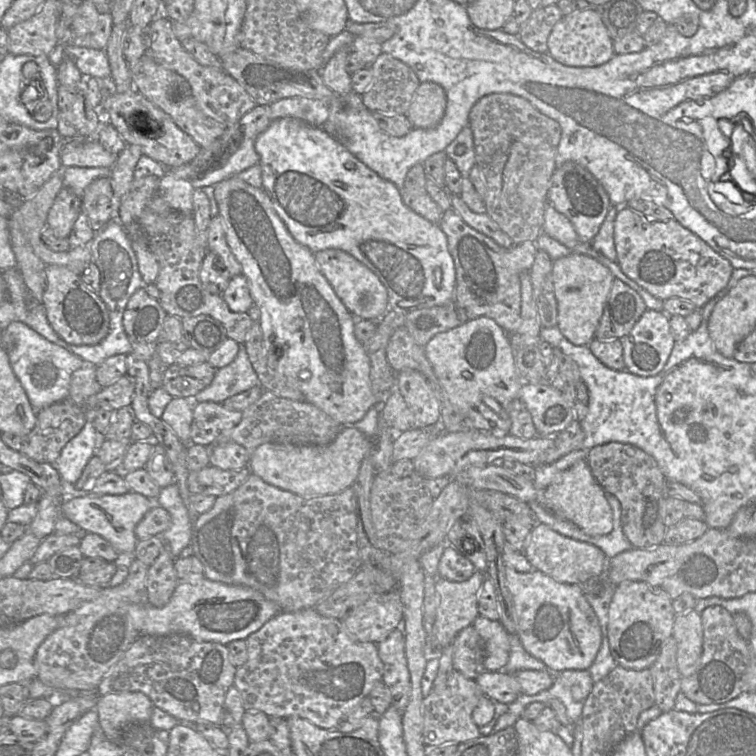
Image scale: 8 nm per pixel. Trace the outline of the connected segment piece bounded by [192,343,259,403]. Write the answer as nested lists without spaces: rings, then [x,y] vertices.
[[[242,343],[235,359],[230,364],[218,368],[211,383],[194,395],[192,401],[221,403],[256,385],[259,385],[259,379]]]

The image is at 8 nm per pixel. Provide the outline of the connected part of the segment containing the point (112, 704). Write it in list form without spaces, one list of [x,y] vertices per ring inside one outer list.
[[[116,692],[101,695],[95,710],[99,728],[106,738],[118,744],[118,734],[127,725],[149,723],[153,703],[142,692]]]

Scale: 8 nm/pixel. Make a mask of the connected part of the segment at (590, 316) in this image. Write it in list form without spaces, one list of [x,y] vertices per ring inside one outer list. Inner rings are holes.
[[[578,253],[553,261],[552,277],[557,301],[557,327],[563,336],[577,346],[589,345],[607,302],[614,276],[596,259]]]

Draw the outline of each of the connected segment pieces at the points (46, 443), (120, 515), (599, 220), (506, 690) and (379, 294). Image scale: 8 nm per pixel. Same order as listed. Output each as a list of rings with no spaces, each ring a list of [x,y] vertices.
[[[63,399],[38,410],[36,425],[28,434],[1,433],[1,439],[11,449],[33,460],[52,464],[59,457],[65,445],[82,430],[85,423],[86,408],[68,399]]]
[[[72,485],[68,499],[62,501],[60,513],[81,527],[83,533],[98,534],[109,541],[120,557],[130,557],[138,542],[135,534],[136,526],[154,506],[154,501],[133,491],[125,494],[78,494]]]
[[[575,162],[556,167],[549,182],[547,200],[570,220],[578,236],[585,242],[593,240],[612,206],[601,183],[585,167]]]
[[[485,670],[475,681],[482,693],[492,701],[510,704],[522,694],[519,682],[511,673]]]
[[[338,249],[315,253],[315,261],[336,295],[356,319],[378,321],[388,311],[387,290],[379,278],[355,257]]]

